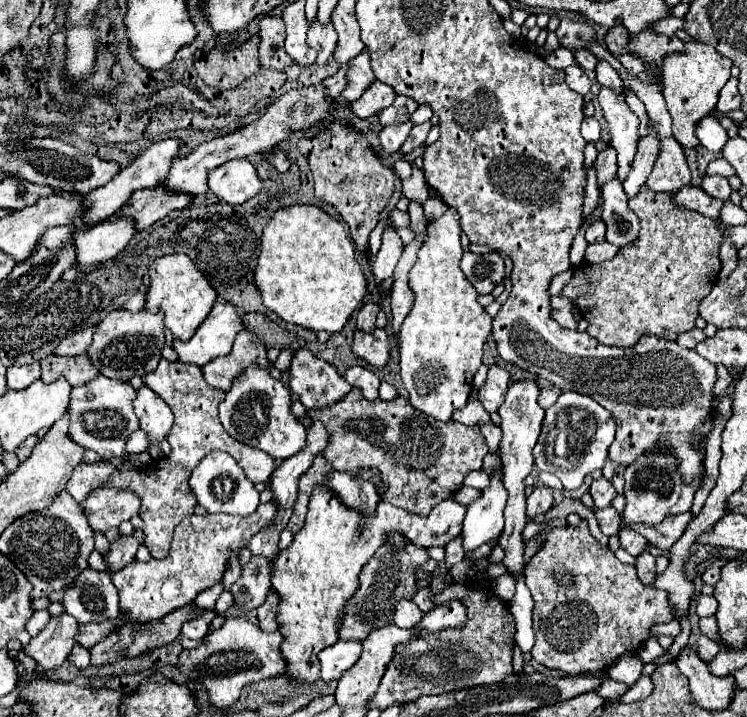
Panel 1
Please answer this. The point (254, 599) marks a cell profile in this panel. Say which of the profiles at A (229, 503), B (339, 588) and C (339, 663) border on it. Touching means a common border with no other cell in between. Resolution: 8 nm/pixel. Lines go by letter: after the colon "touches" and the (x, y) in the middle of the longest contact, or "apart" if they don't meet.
A: apart
B: touches (271, 574)
C: apart

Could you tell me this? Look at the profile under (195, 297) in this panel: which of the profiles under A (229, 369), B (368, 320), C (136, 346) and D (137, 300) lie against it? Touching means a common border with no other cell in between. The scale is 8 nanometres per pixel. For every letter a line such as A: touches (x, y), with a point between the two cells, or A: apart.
A: apart
B: apart
C: touches (156, 310)
D: touches (146, 298)

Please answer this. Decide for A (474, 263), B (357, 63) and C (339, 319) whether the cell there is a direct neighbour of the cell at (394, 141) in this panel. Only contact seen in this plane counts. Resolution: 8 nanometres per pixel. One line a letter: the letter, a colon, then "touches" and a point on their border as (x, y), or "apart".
A: apart
B: apart
C: apart

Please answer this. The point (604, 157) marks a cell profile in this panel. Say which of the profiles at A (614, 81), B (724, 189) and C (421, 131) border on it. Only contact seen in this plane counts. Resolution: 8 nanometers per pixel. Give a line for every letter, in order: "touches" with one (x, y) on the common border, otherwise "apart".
A: apart
B: apart
C: apart

